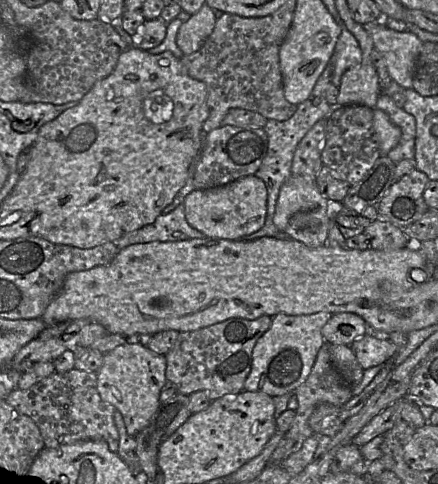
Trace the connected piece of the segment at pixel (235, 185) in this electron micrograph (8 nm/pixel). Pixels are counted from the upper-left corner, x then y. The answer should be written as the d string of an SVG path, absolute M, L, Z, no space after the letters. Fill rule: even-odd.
M248 175L222 186L194 189L183 200L187 222L205 237L240 240L261 229L265 223L267 189L256 175Z

